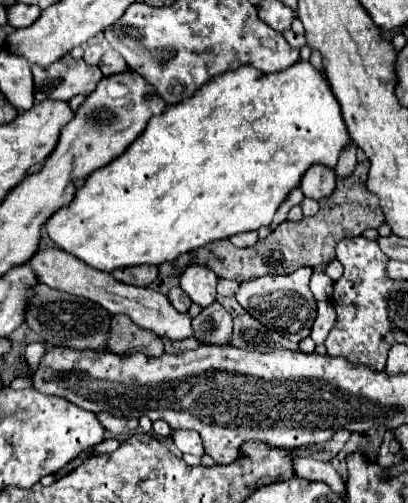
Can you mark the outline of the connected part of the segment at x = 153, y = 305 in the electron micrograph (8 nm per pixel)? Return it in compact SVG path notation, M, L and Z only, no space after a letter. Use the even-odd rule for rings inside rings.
M40 248L28 262L40 282L46 282L50 288L64 290L68 294L76 294L82 298L88 298L102 308L106 308L110 314L126 314L132 318L132 322L140 328L152 330L158 336L166 336L170 340L182 340L192 336L192 324L188 314L180 314L164 294L154 292L150 288L140 288L140 286L128 286L124 282L118 282L112 274L108 272L96 272L96 268L88 268L82 260L76 260L76 256L60 250L60 248Z

